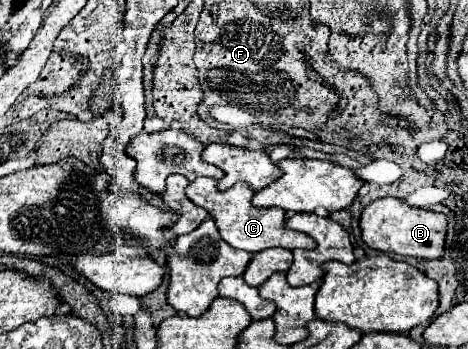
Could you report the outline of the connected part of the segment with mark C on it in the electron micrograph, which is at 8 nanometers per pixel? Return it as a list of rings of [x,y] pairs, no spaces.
[[[196,178],[194,182],[188,184],[186,196],[194,204],[208,210],[208,214],[216,220],[220,236],[232,248],[240,248],[240,250],[254,254],[254,252],[260,252],[260,250],[266,250],[266,248],[272,248],[272,246],[280,246],[280,248],[286,248],[286,250],[296,250],[296,248],[312,250],[316,246],[316,242],[310,236],[284,228],[286,212],[282,208],[256,208],[256,206],[252,206],[254,192],[244,182],[238,182],[238,186],[226,190],[226,192],[218,192],[216,180]]]

